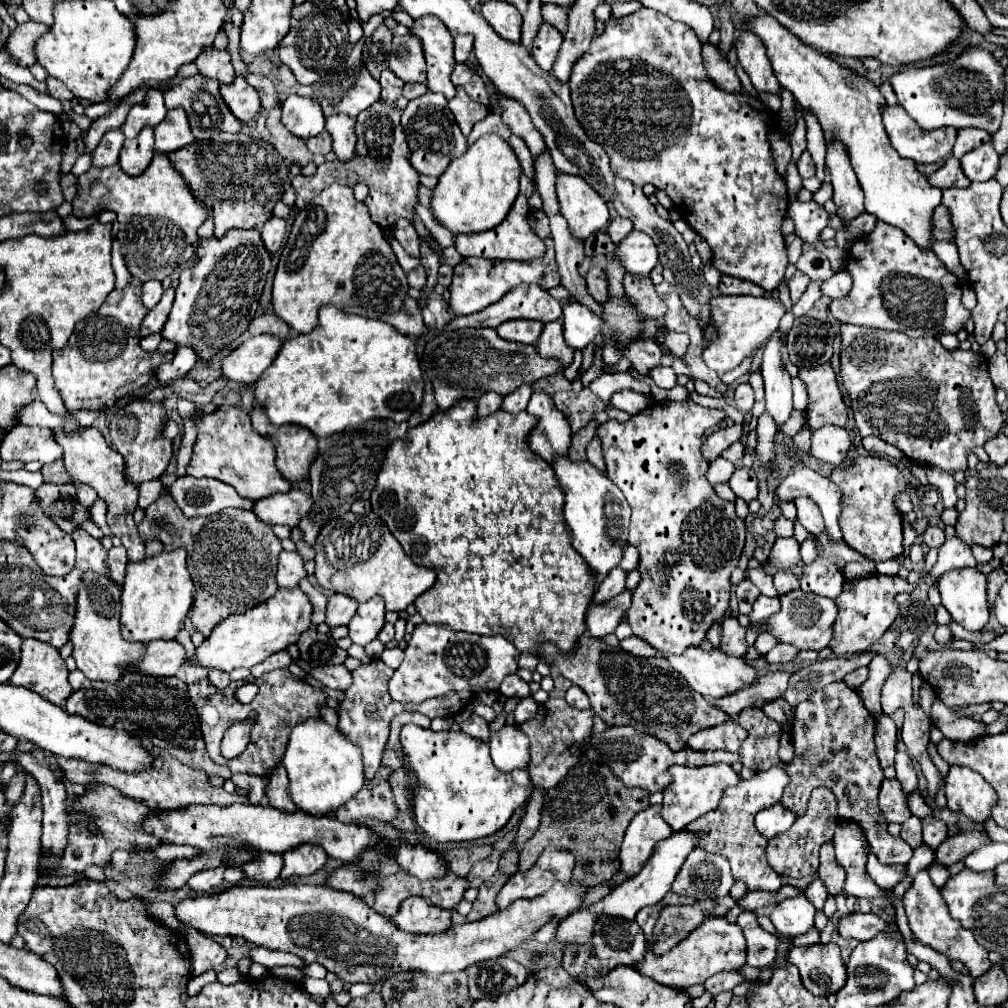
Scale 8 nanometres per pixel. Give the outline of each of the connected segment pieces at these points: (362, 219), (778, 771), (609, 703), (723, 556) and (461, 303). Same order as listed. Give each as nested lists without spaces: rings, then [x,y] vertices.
[[[330,184],[324,188],[306,208],[302,208],[292,224],[290,236],[282,248],[276,278],[272,304],[276,316],[290,324],[290,328],[298,334],[306,334],[318,324],[320,306],[332,304],[336,308],[352,308],[354,314],[366,318],[378,318],[392,324],[398,332],[418,338],[422,334],[430,334],[426,328],[422,314],[418,310],[418,302],[408,296],[406,274],[396,262],[396,256],[382,234],[382,228],[370,220],[370,212],[364,202],[354,198],[354,192],[346,184]]]
[[[772,766],[766,772],[758,772],[752,780],[742,780],[738,786],[728,788],[716,810],[708,812],[708,814],[700,816],[700,820],[694,820],[692,824],[684,826],[686,832],[698,834],[696,848],[704,848],[708,852],[724,856],[732,866],[734,880],[742,880],[748,890],[776,892],[782,886],[782,878],[772,868],[768,868],[768,862],[766,862],[768,840],[756,832],[754,814],[776,804],[784,792],[786,784],[788,784],[788,774],[786,774],[784,766]]]
[[[582,634],[576,648],[566,654],[556,644],[540,644],[540,658],[554,664],[564,678],[584,688],[590,696],[592,710],[610,726],[632,726],[638,732],[664,740],[674,752],[686,748],[692,734],[712,728],[728,720],[728,716],[704,700],[698,692],[688,692],[684,678],[670,668],[662,656],[640,658],[624,652],[622,648],[606,646],[602,640]]]
[[[692,400],[684,402],[656,402],[644,412],[632,416],[628,422],[610,420],[598,428],[602,440],[606,474],[624,492],[630,508],[630,536],[628,544],[640,550],[642,580],[632,592],[632,606],[628,608],[628,624],[634,634],[650,642],[662,656],[680,654],[688,646],[698,646],[716,618],[722,618],[730,606],[730,574],[744,550],[744,520],[736,516],[734,504],[716,496],[706,480],[708,462],[700,454],[702,434],[726,420],[724,410],[704,408]]]
[[[536,210],[530,214],[530,226],[532,230],[546,240],[546,256],[544,258],[534,258],[534,260],[486,260],[486,258],[464,258],[456,268],[454,268],[454,278],[450,284],[450,312],[454,316],[466,316],[484,310],[486,306],[498,302],[508,290],[522,282],[534,282],[542,286],[544,290],[550,290],[560,284],[560,274],[556,268],[554,252],[552,252],[552,234],[548,228],[548,216],[542,210]]]

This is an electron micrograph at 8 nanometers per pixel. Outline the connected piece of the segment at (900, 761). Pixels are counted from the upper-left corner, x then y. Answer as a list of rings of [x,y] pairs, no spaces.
[[[898,750],[898,752],[896,752],[894,768],[896,768],[896,778],[898,778],[900,784],[902,784],[902,790],[904,790],[906,794],[914,792],[916,786],[918,786],[918,780],[916,780],[916,770],[914,770],[912,758],[910,758],[906,752]]]

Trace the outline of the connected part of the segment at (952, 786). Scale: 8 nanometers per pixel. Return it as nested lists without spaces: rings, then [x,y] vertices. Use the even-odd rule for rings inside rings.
[[[950,766],[944,786],[948,808],[970,816],[974,822],[984,822],[996,804],[996,792],[992,786],[972,768]]]

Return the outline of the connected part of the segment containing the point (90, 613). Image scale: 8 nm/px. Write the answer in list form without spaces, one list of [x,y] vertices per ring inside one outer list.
[[[84,572],[84,584],[80,584],[80,592],[76,594],[76,620],[72,624],[72,632],[68,642],[74,646],[74,660],[80,672],[86,674],[88,680],[102,682],[118,682],[122,674],[126,674],[124,664],[138,660],[144,654],[144,644],[128,642],[120,634],[120,586],[108,576],[100,576],[98,572]]]

